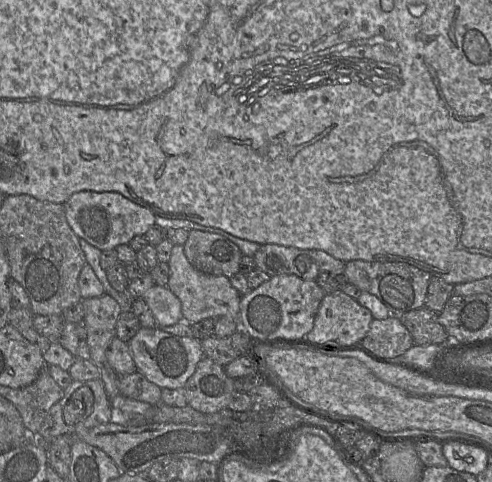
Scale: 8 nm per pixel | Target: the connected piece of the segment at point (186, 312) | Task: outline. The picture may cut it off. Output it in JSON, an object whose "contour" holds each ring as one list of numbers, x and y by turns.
{"contour":[[180,244,173,245,168,265,169,280,166,286,181,302,181,320,195,323,210,317,225,316,239,321,241,295,232,287,229,278,205,274,194,268,185,256,183,245]]}

